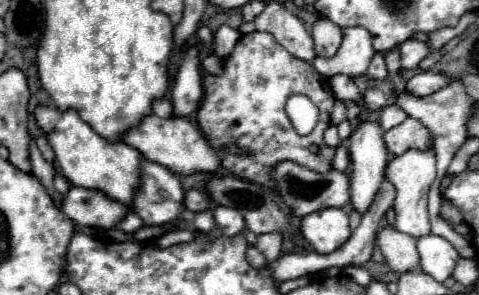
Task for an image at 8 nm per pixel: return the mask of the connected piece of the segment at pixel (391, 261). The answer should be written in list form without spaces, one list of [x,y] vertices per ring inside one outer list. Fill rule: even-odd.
[[[386,226],[378,234],[378,246],[390,266],[392,272],[410,272],[420,266],[418,260],[418,250],[416,250],[416,240],[412,236],[406,236],[392,226]]]

